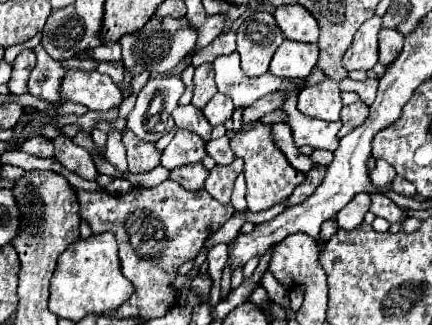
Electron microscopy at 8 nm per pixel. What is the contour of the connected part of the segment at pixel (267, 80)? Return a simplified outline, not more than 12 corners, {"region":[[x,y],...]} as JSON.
{"region":[[238,52],[216,58],[218,92],[236,108],[246,108],[280,88],[292,92],[294,82],[270,72],[244,76]]}

